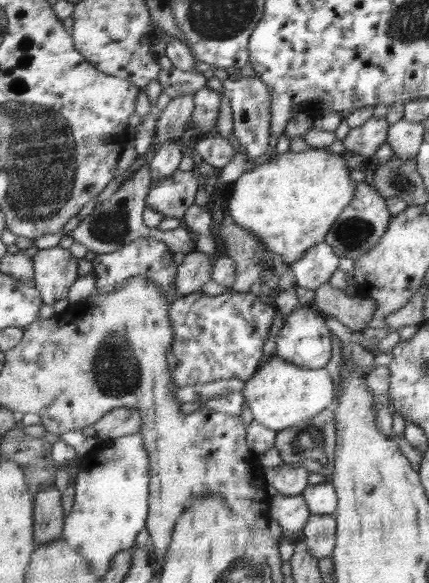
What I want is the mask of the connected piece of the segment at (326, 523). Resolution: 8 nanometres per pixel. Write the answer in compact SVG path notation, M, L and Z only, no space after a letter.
M311 514L302 528L310 554L315 559L332 555L337 540L337 519L331 514Z

